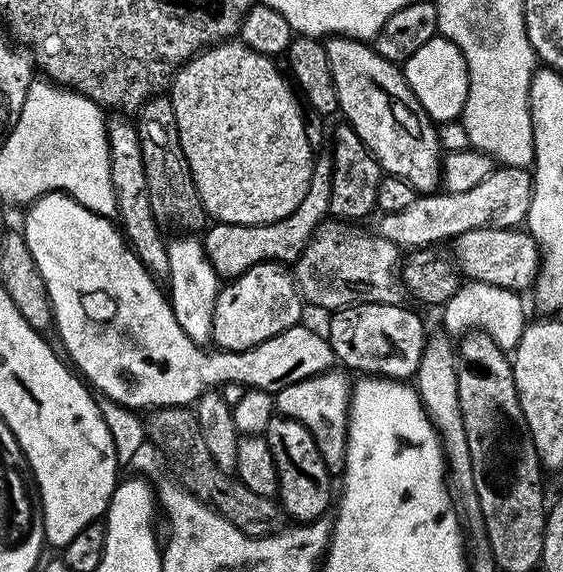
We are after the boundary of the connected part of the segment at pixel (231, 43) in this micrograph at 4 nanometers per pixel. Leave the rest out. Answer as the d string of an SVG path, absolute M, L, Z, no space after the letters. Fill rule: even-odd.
M227 39L190 58L174 74L168 86L180 147L184 147L196 191L207 218L218 223L276 223L292 215L292 211L300 207L304 195L308 195L316 153L310 150L310 137L306 134L306 121L302 118L303 106L291 82L284 73L282 78L281 71L270 61L273 60L267 54L252 51L241 40Z

